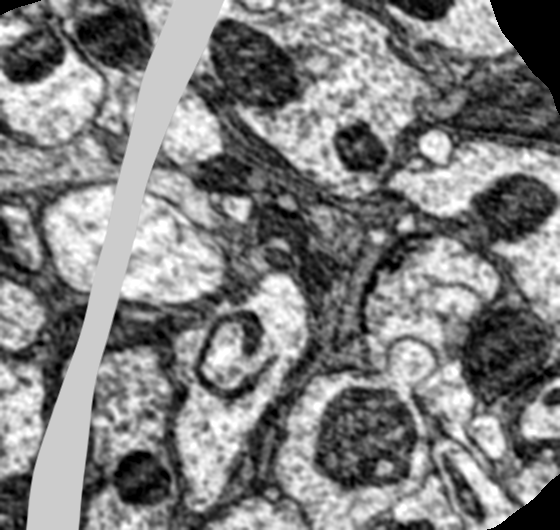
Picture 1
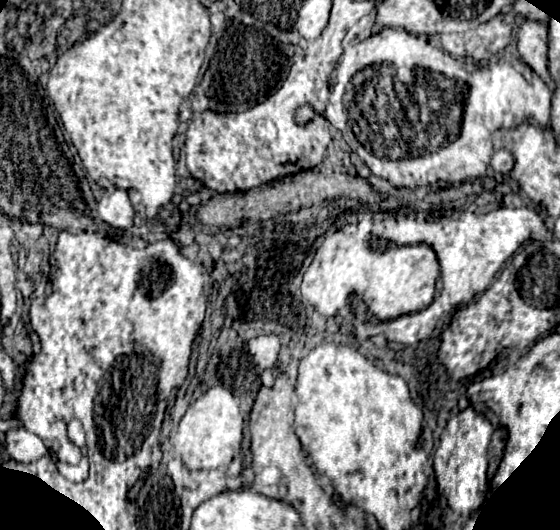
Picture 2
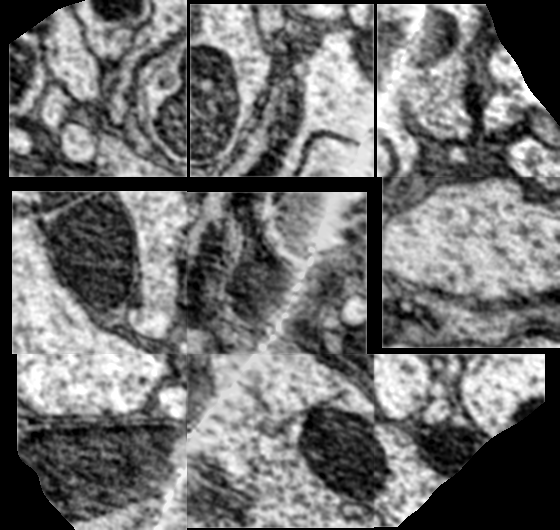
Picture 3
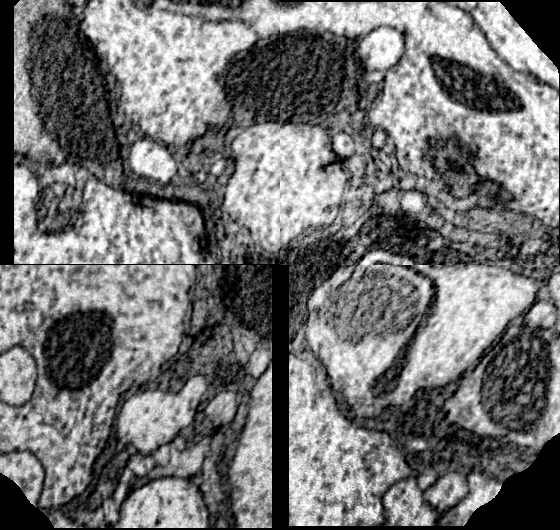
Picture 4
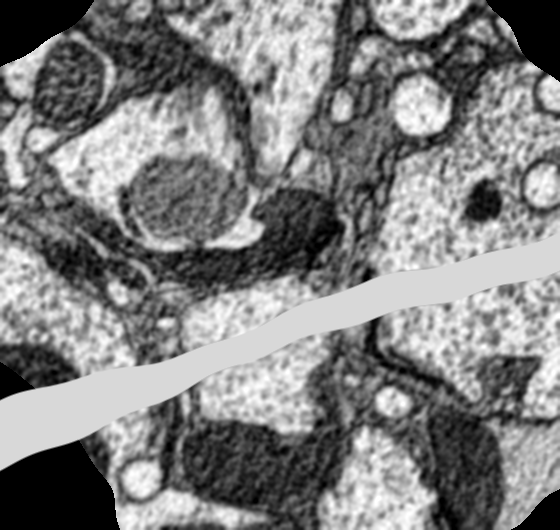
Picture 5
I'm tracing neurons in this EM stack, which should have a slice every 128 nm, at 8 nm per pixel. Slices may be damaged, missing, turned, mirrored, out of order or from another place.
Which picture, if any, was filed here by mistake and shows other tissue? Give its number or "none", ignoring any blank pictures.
none

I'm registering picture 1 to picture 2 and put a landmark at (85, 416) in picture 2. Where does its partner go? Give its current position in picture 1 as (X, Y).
(266, 23)

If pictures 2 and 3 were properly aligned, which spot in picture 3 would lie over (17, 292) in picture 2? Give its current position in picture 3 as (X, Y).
(205, 508)

